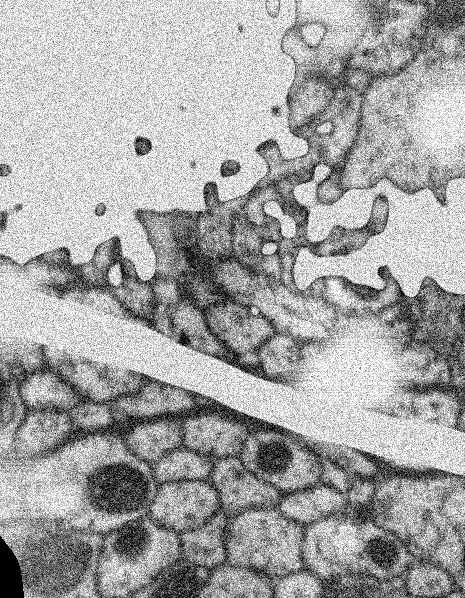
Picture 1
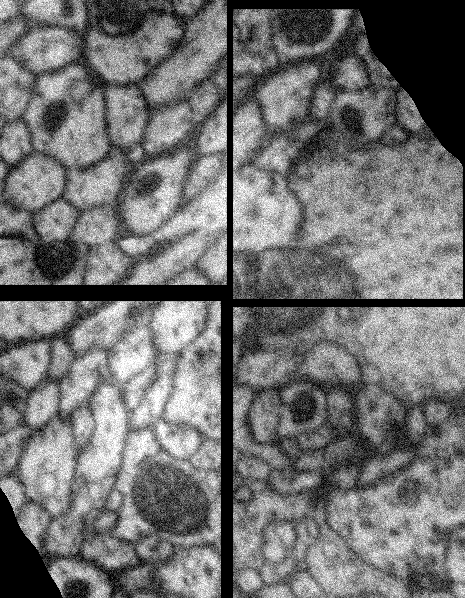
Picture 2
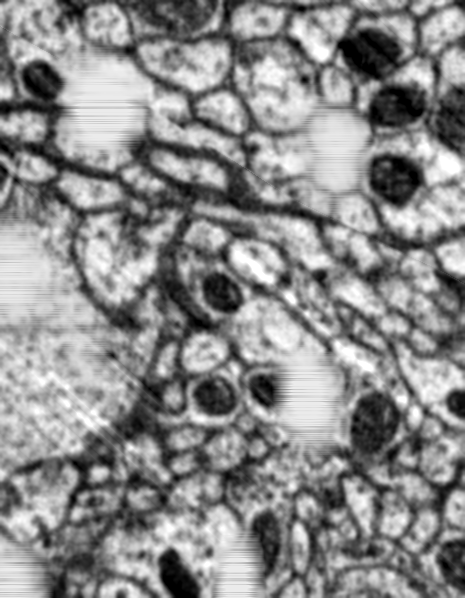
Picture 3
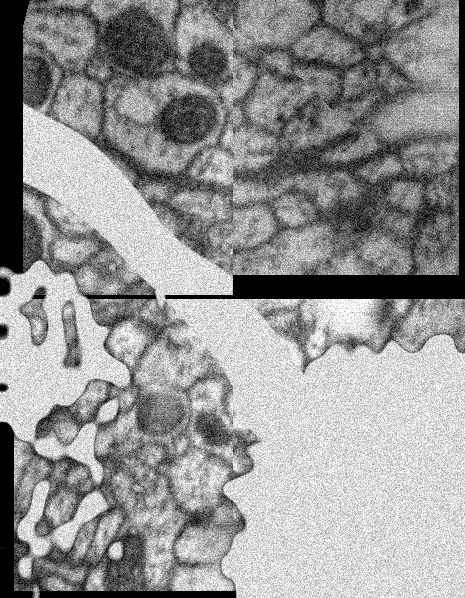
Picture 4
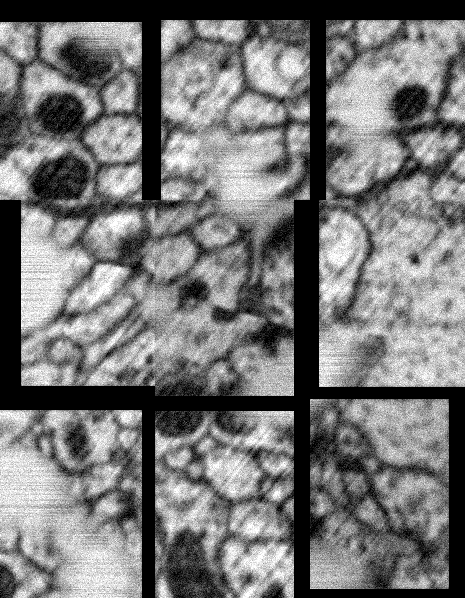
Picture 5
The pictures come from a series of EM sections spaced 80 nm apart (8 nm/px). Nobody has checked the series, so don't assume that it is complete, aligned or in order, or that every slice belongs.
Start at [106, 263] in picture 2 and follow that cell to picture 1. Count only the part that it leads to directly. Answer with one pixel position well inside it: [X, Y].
[152, 439]

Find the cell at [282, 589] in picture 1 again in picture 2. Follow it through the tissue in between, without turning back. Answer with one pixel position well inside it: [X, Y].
[44, 49]

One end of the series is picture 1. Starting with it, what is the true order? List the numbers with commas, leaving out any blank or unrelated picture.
1, 4, 5, 3, 2

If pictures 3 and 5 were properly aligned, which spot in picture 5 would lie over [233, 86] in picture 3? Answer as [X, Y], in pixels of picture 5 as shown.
[235, 91]

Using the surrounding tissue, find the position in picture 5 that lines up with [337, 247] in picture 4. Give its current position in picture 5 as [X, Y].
[271, 252]

